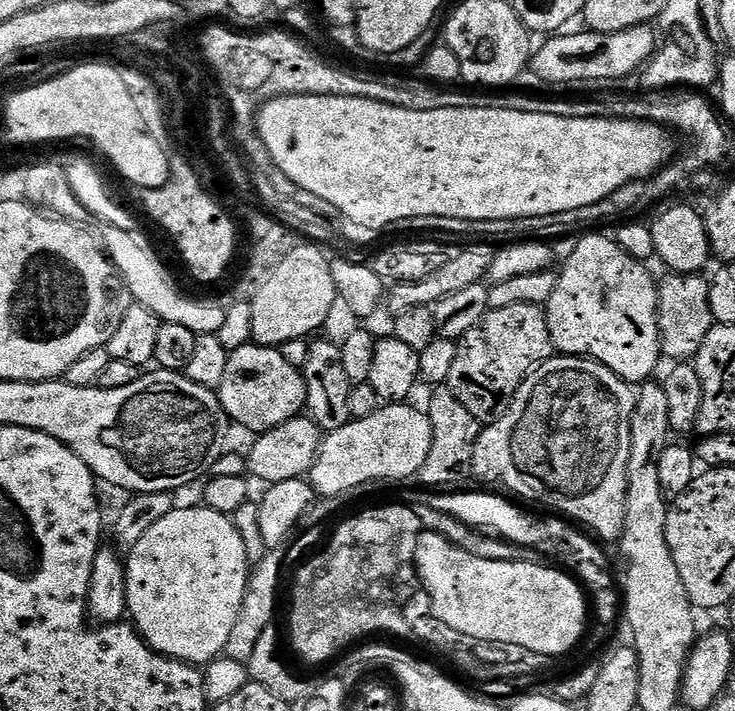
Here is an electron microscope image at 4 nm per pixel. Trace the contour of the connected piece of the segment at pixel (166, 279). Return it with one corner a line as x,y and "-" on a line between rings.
109,226
103,230
105,232
104,236
102,235
102,247
123,278
128,293
132,295
135,303
150,310
163,323
181,324
186,326
186,330
197,334
218,332
223,324
225,309
215,308
212,304
203,304
200,300
191,300
190,297
183,296
175,278
168,273
167,266
160,261
159,254
152,249
152,244
143,236
143,231
127,232

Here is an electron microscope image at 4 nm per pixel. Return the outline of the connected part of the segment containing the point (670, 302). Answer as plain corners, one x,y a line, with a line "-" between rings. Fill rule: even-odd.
682,272
665,275
665,280
659,281
658,294
658,330
660,331
660,351
672,362
688,362
698,354
706,334
710,334
713,317
710,310
709,277
698,272

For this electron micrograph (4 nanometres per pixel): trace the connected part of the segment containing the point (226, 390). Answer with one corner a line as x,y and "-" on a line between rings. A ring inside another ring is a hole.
255,342
229,351
226,374
222,377
218,395
229,421
233,425
241,424
249,428
252,434
269,432
271,428
282,426
301,415
308,403
303,371
290,366
290,362
286,362
275,347

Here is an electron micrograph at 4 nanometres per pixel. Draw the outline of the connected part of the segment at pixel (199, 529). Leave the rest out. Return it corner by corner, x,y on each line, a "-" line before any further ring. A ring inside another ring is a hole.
176,506
164,518
159,518
158,522
150,527
150,530
146,530
146,534
143,534
142,538
138,539
137,544
130,549
130,553
127,555
127,615
130,617
136,631
143,636
146,643
155,652
161,652
164,656
172,656
176,660
185,660
187,664
197,666
211,665
223,653
226,642
230,638
230,630
234,630
234,622
238,622
238,614
242,610
242,602
248,589
248,577
250,575
250,563
248,564
248,560
250,561
248,547
240,531
236,529
236,522
232,516
223,516
220,512
215,512
203,506
197,506
197,508
181,508
181,506

